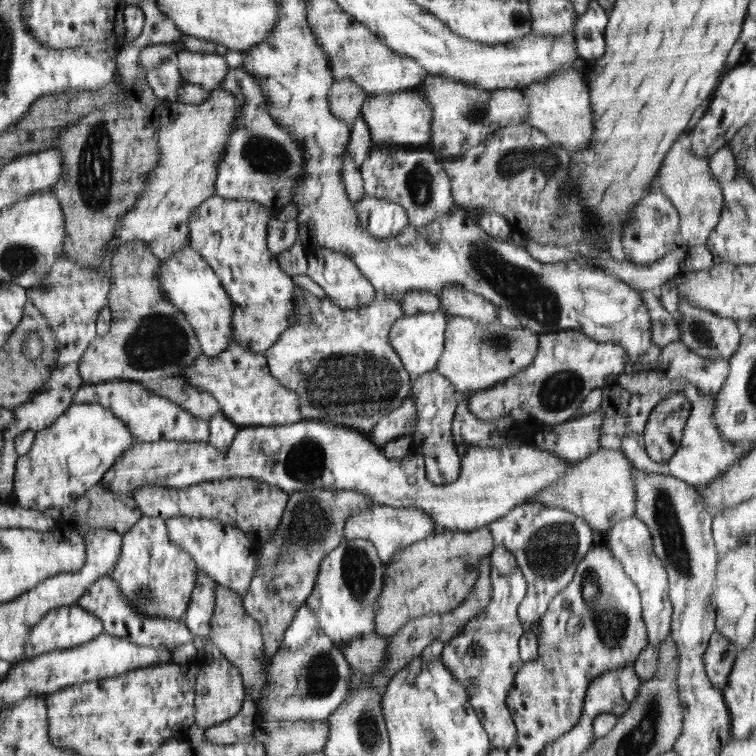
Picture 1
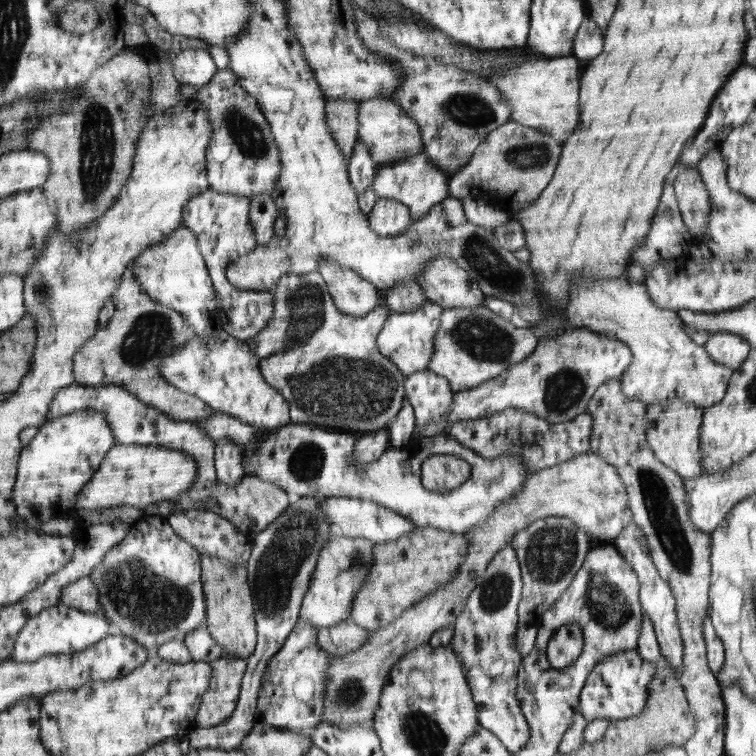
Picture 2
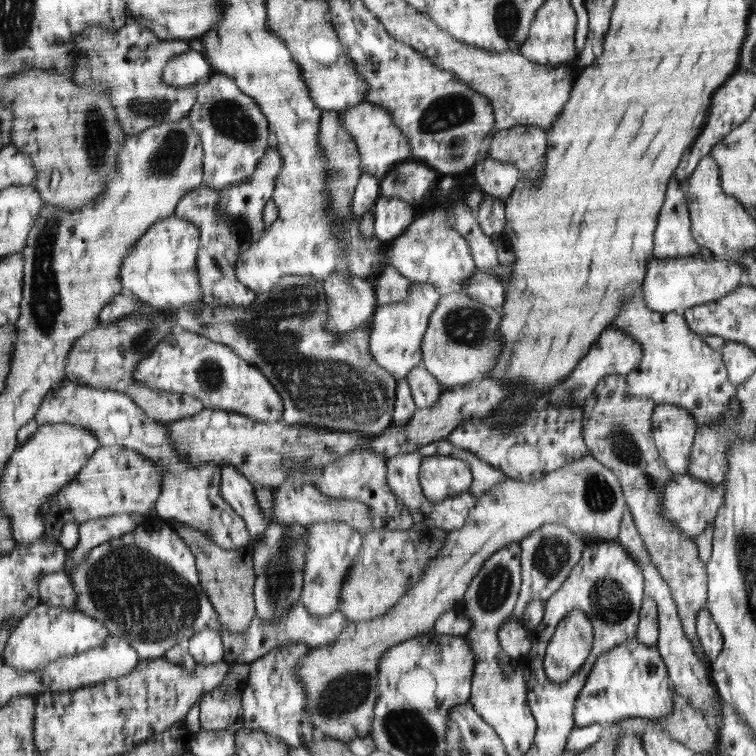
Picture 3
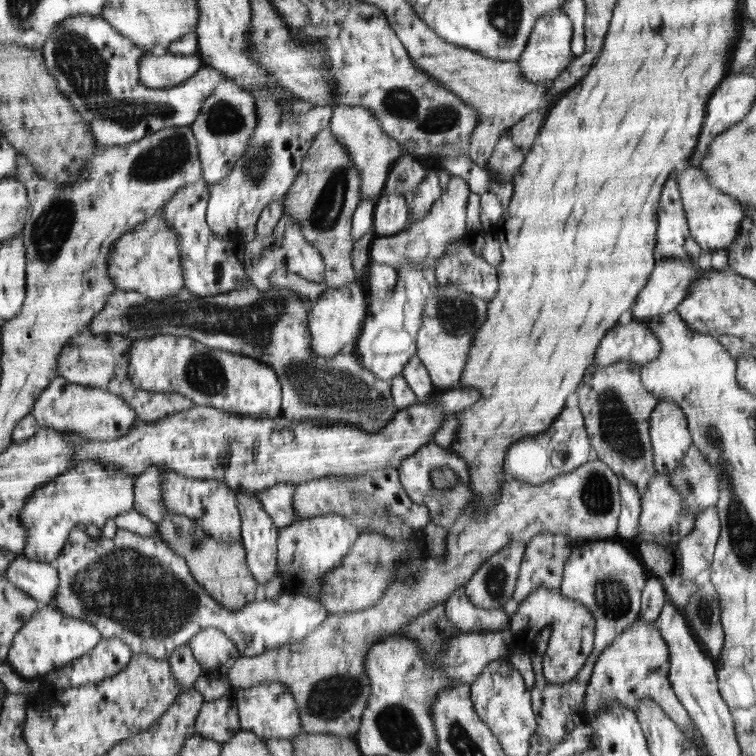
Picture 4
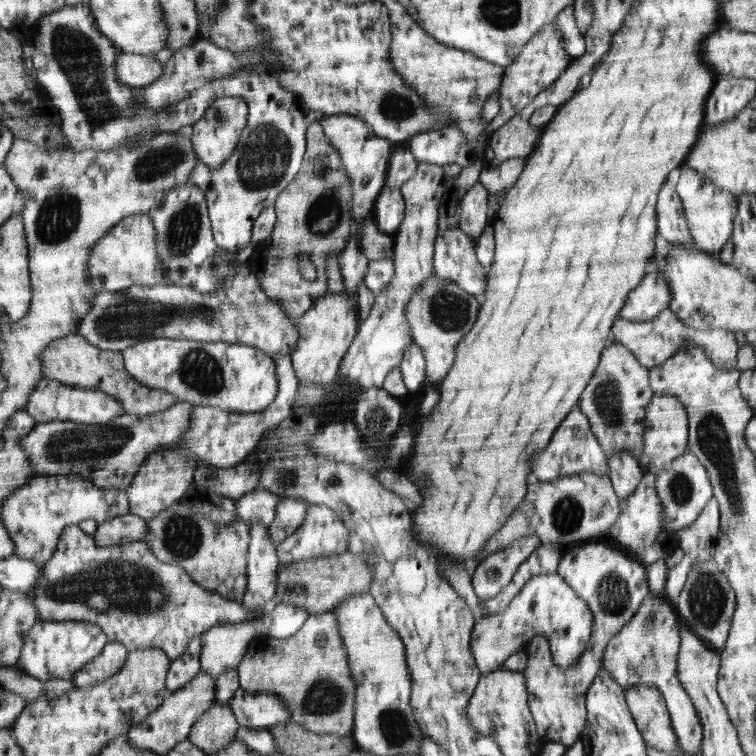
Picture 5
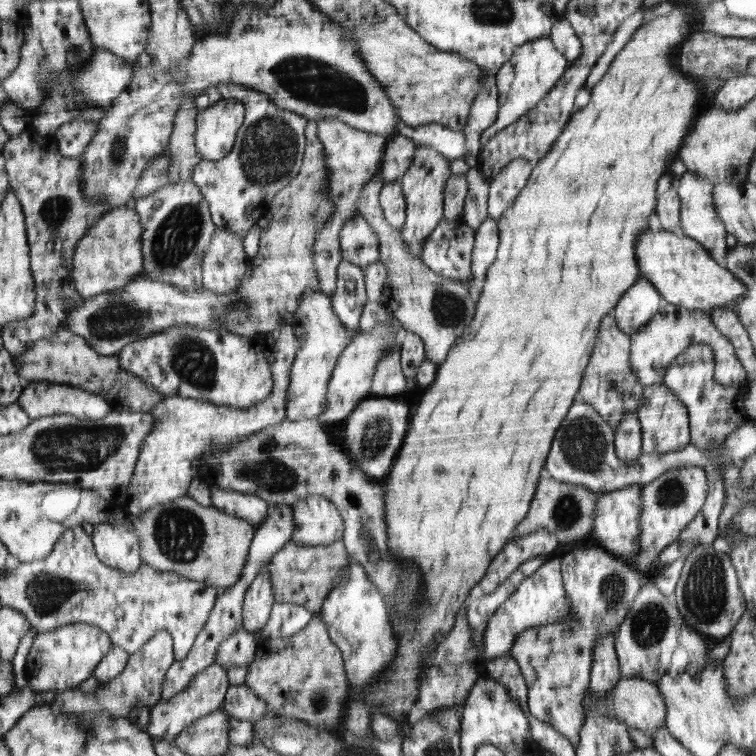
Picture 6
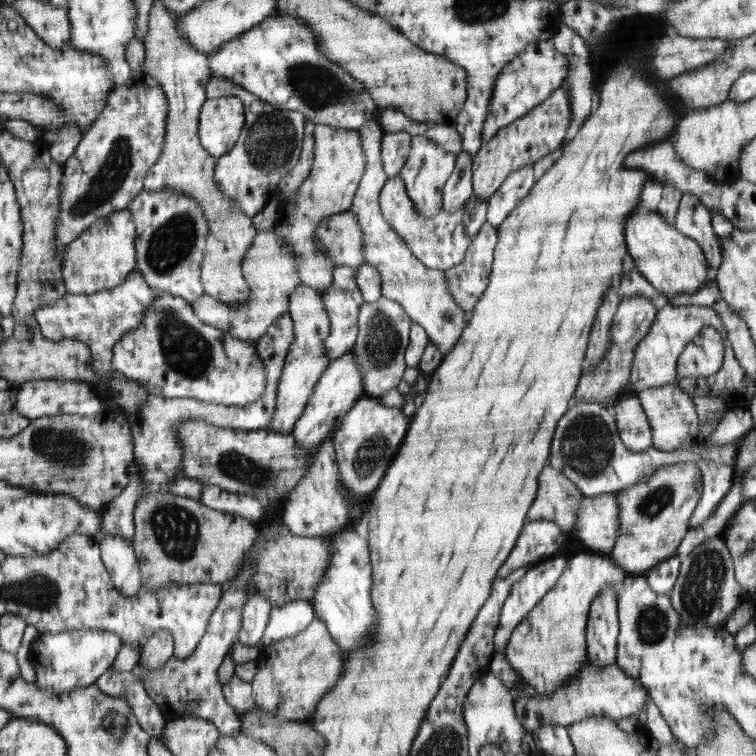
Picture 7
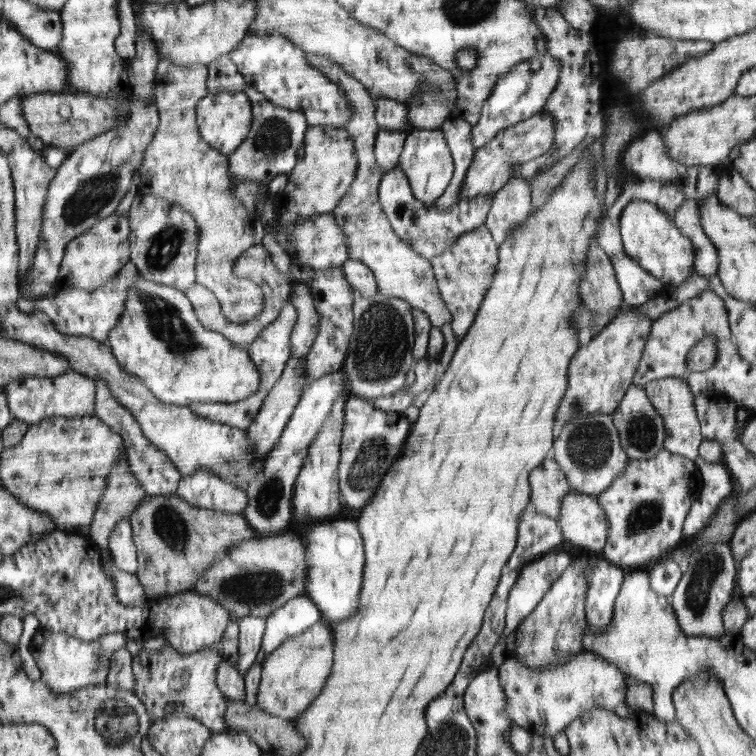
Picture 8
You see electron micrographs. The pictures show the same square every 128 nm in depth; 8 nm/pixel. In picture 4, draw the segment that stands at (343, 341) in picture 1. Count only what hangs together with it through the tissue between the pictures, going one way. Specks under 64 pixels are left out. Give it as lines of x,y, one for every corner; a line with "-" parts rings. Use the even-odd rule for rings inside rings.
244,279
240,289
214,297
200,297
183,289
178,295
166,299
150,299
138,291
115,289
115,293
108,298
107,305
92,319
88,332
102,335
104,338
119,334
132,339
133,342
160,335
190,337
209,347
240,353
268,364
278,374
279,382
282,383
281,416
296,422
307,422
314,418
314,420
324,419
332,425
350,424
369,433
378,433
380,429
387,428
397,409
394,408
391,383
378,378
371,370
364,367
355,348
340,350
340,354
336,354
330,360
314,356
311,349
311,307
290,290
270,289
264,293
260,288
254,287
250,279

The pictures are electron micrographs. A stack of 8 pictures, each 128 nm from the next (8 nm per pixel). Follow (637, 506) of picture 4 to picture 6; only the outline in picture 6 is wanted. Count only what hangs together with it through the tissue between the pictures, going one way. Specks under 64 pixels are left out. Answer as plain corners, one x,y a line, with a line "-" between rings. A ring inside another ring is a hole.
636,412
625,414
615,430
615,453
621,462
634,462
642,453
642,429

